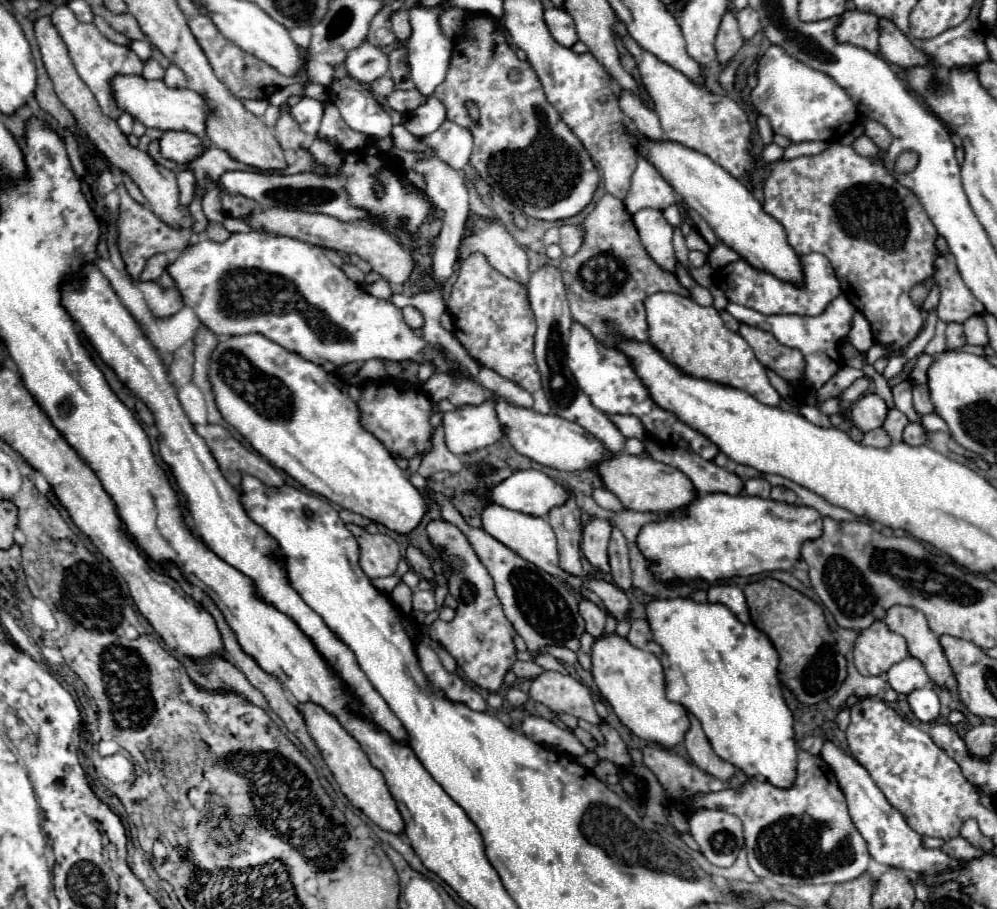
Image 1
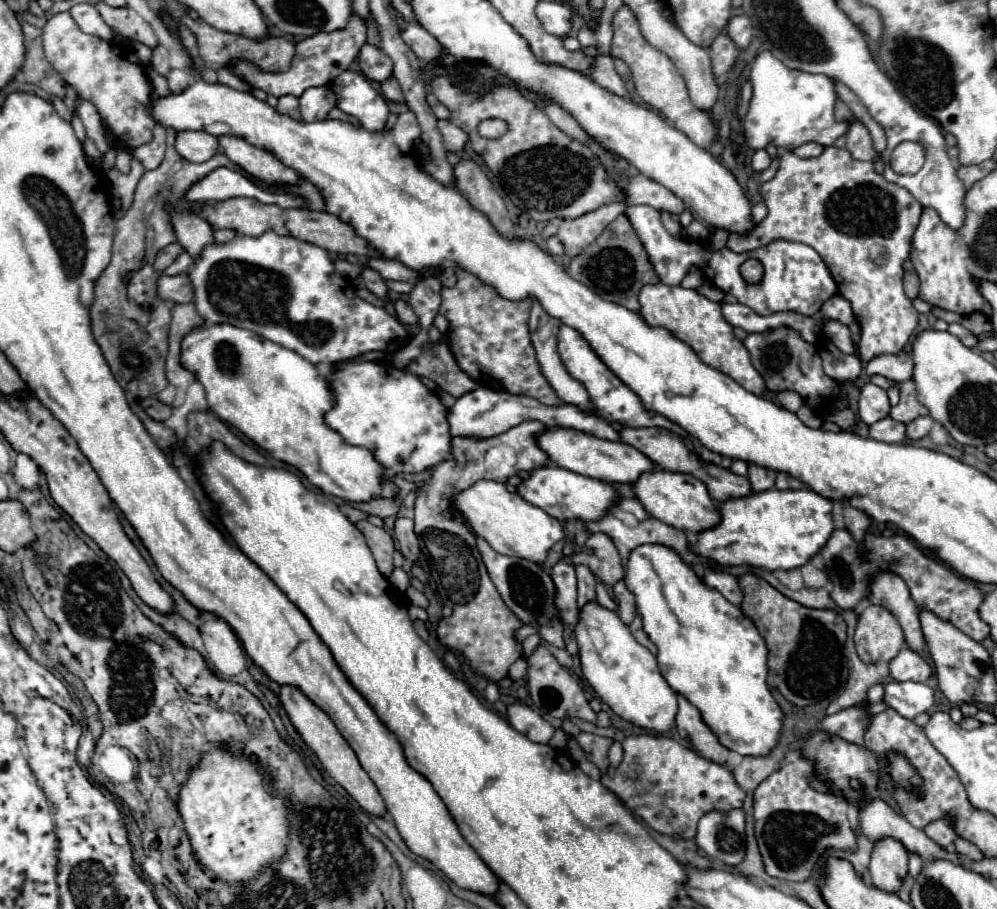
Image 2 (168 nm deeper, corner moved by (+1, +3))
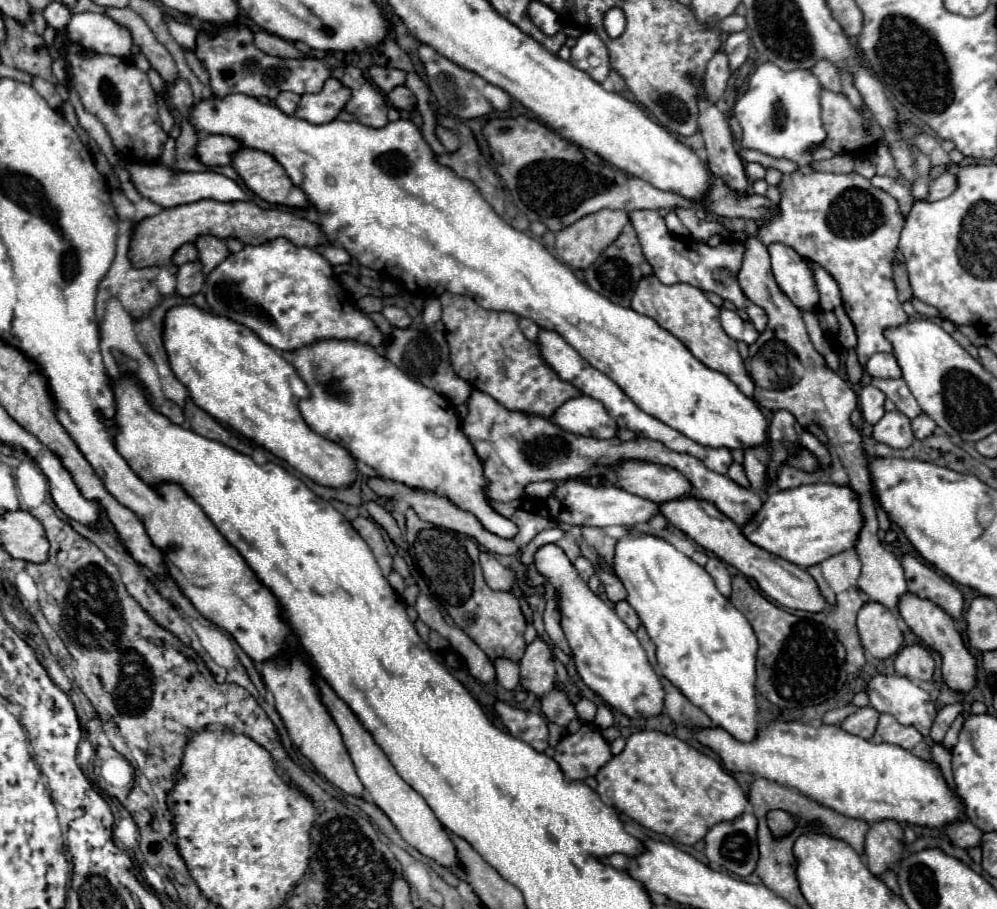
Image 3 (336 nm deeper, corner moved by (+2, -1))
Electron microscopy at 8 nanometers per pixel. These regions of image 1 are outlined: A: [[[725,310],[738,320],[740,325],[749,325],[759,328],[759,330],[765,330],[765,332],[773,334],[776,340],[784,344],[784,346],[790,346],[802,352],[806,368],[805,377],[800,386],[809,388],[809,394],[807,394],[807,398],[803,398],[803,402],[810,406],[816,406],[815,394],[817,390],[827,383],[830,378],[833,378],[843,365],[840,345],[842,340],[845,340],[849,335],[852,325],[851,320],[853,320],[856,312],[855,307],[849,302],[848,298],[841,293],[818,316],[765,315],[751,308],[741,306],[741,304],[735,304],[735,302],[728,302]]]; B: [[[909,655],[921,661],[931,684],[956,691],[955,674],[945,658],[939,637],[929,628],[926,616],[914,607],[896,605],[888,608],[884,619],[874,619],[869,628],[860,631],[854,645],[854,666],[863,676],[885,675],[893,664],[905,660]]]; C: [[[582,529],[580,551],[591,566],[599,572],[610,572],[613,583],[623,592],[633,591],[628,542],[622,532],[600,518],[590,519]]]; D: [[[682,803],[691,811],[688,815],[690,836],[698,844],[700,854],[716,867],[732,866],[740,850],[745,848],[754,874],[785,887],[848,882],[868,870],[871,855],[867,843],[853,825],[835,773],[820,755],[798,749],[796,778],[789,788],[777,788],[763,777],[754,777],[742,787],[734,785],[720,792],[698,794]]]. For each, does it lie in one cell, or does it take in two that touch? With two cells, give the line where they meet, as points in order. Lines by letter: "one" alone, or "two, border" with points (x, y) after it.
A: one
B: two, border (884, 619), (884, 623), (905, 640), (906, 648), (910, 654)
C: two, border (612, 525), (607, 546), (610, 571)
D: two, border (691, 811), (706, 807), (734, 814), (740, 820), (745, 847)

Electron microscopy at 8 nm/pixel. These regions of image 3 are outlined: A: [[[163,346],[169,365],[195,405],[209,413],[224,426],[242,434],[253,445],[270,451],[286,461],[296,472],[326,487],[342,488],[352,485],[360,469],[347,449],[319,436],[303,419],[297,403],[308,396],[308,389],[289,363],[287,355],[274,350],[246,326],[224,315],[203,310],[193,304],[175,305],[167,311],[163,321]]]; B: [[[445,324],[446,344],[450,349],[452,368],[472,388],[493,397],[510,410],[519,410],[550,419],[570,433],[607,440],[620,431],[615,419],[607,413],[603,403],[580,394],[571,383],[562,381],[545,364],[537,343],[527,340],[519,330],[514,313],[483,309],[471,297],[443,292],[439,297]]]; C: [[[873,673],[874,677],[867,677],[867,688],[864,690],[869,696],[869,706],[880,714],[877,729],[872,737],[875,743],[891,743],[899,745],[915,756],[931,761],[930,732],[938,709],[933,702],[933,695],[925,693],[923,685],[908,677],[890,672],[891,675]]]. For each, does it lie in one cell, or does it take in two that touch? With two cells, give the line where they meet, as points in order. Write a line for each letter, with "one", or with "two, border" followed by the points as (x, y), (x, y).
A: one
B: two, border (579, 394), (567, 400), (554, 413), (551, 417), (552, 419)
C: two, border (880, 714), (890, 714), (902, 724), (913, 726), (928, 739)

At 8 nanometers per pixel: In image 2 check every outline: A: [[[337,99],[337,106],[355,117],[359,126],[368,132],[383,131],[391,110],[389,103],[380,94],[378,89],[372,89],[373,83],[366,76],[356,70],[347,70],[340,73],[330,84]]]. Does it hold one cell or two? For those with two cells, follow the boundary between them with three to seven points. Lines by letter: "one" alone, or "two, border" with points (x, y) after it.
A: one

